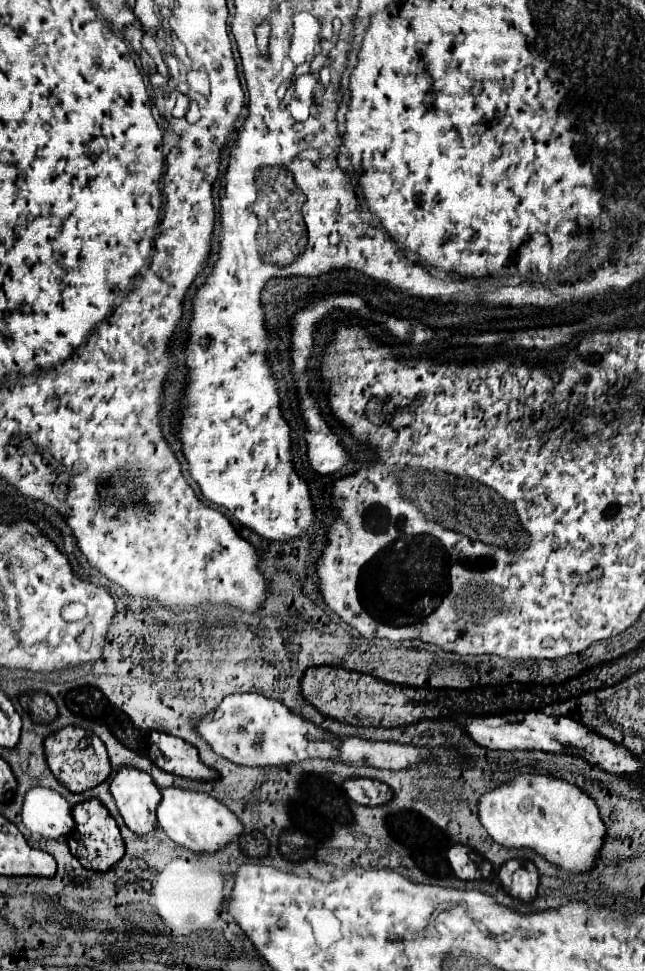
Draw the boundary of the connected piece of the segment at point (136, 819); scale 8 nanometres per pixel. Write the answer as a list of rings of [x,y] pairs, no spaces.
[[[118,766],[110,774],[110,794],[132,832],[148,834],[154,830],[160,788],[152,782],[152,776],[138,768]]]

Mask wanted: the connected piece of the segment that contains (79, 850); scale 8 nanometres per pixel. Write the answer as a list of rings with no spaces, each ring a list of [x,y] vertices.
[[[90,798],[88,802],[76,804],[72,808],[72,818],[76,818],[76,830],[72,830],[72,834],[66,838],[66,844],[84,868],[104,872],[124,856],[124,840],[120,830],[100,800]]]

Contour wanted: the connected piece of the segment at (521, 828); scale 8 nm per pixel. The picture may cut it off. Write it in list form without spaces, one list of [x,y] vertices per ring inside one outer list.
[[[526,774],[524,780],[510,780],[478,802],[478,818],[492,840],[512,848],[534,848],[564,870],[586,872],[594,866],[606,834],[594,800],[578,786],[548,774]]]

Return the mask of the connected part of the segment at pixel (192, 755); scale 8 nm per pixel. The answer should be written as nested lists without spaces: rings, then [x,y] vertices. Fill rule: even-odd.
[[[166,732],[148,734],[148,756],[158,768],[178,776],[190,776],[196,780],[216,778],[216,774],[200,762],[198,750],[192,744]]]

